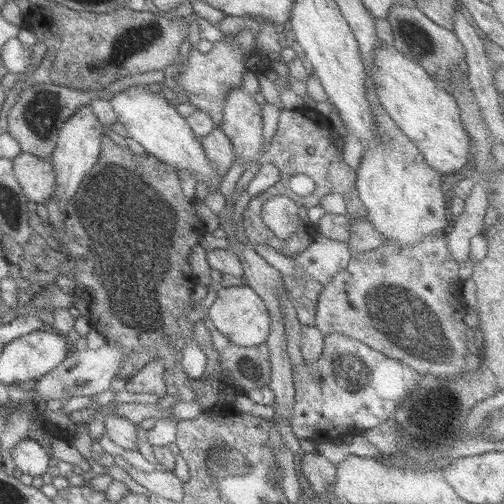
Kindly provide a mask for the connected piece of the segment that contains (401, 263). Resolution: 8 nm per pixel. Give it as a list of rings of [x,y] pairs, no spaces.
[[[447,231],[424,237],[414,247],[398,247],[387,240],[384,245],[364,253],[352,255],[346,268],[330,279],[322,288],[315,308],[314,327],[323,335],[341,334],[362,341],[370,349],[393,360],[402,361],[418,374],[455,377],[466,370],[466,331],[464,315],[469,310],[463,298],[463,281],[458,263],[452,260],[446,243]]]

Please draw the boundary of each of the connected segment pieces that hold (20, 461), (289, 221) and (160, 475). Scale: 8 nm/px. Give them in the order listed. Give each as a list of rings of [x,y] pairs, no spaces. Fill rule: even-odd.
[[[30,438],[19,442],[12,450],[12,458],[16,468],[30,476],[42,476],[47,472],[51,456],[48,451]]]
[[[277,193],[264,202],[261,218],[278,240],[286,242],[299,228],[298,211],[299,207],[291,198]]]
[[[128,466],[125,470],[132,480],[136,480],[138,484],[147,488],[158,497],[165,500],[182,501],[184,496],[183,485],[176,477],[176,472],[157,468],[151,473],[140,471],[135,467]]]

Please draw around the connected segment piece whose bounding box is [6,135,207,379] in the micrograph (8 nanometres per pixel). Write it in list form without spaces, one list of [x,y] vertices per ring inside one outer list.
[[[103,135],[99,159],[66,205],[63,233],[56,232],[49,222],[43,222],[43,226],[50,233],[50,238],[47,242],[39,240],[45,256],[36,261],[34,269],[22,271],[22,256],[8,258],[10,271],[6,278],[14,280],[18,286],[18,305],[13,309],[18,311],[22,304],[28,305],[41,288],[54,285],[57,275],[66,275],[76,285],[90,290],[92,300],[88,308],[91,328],[105,336],[107,344],[118,345],[122,351],[124,360],[116,379],[130,378],[146,364],[158,359],[164,365],[164,375],[170,378],[174,369],[180,366],[185,343],[184,336],[179,333],[178,319],[190,299],[190,290],[195,288],[196,278],[189,266],[191,252],[207,232],[205,224],[196,216],[195,208],[183,196],[177,172],[156,157],[133,154]]]

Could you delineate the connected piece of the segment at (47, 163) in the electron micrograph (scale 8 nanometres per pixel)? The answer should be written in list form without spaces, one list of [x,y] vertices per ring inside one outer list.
[[[21,152],[11,161],[14,176],[24,196],[36,205],[47,204],[56,184],[50,158],[36,157],[29,152]]]

